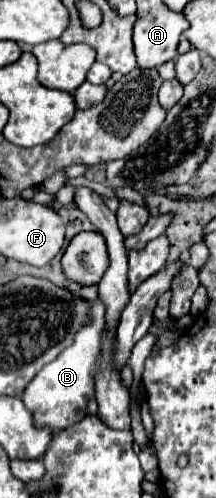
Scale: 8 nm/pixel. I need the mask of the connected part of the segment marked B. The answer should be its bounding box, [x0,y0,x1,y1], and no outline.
[22,301,104,429]

